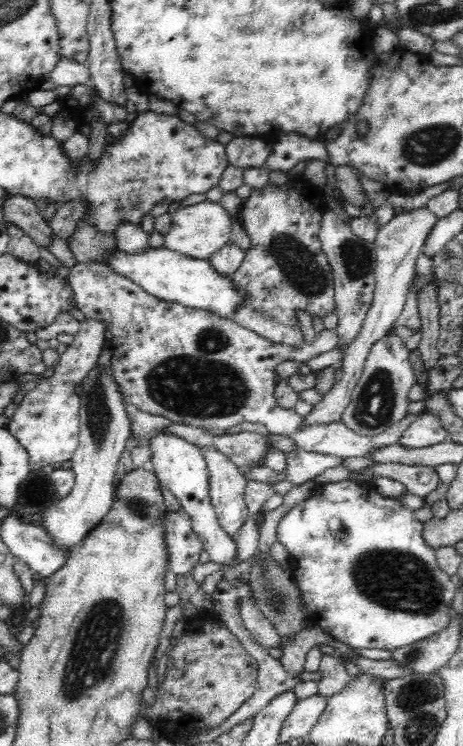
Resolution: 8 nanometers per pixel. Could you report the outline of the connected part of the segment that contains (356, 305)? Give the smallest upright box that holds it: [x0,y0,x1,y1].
[318,208,376,354]

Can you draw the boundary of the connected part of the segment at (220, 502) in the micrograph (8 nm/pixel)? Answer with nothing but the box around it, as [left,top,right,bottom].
[201,447,249,544]

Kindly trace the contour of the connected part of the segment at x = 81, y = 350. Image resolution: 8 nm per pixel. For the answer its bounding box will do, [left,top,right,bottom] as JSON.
[6,319,106,473]

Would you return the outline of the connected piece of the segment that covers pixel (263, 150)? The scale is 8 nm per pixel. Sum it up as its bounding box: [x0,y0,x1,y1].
[225,137,271,169]

